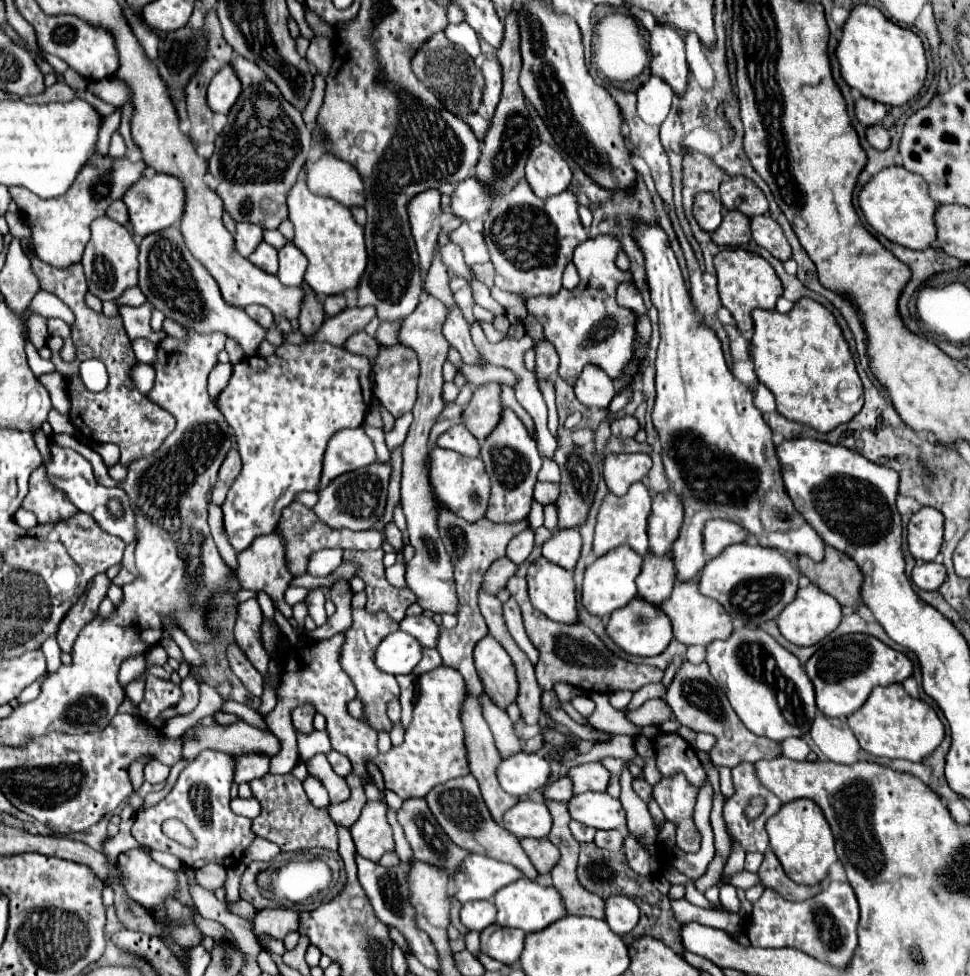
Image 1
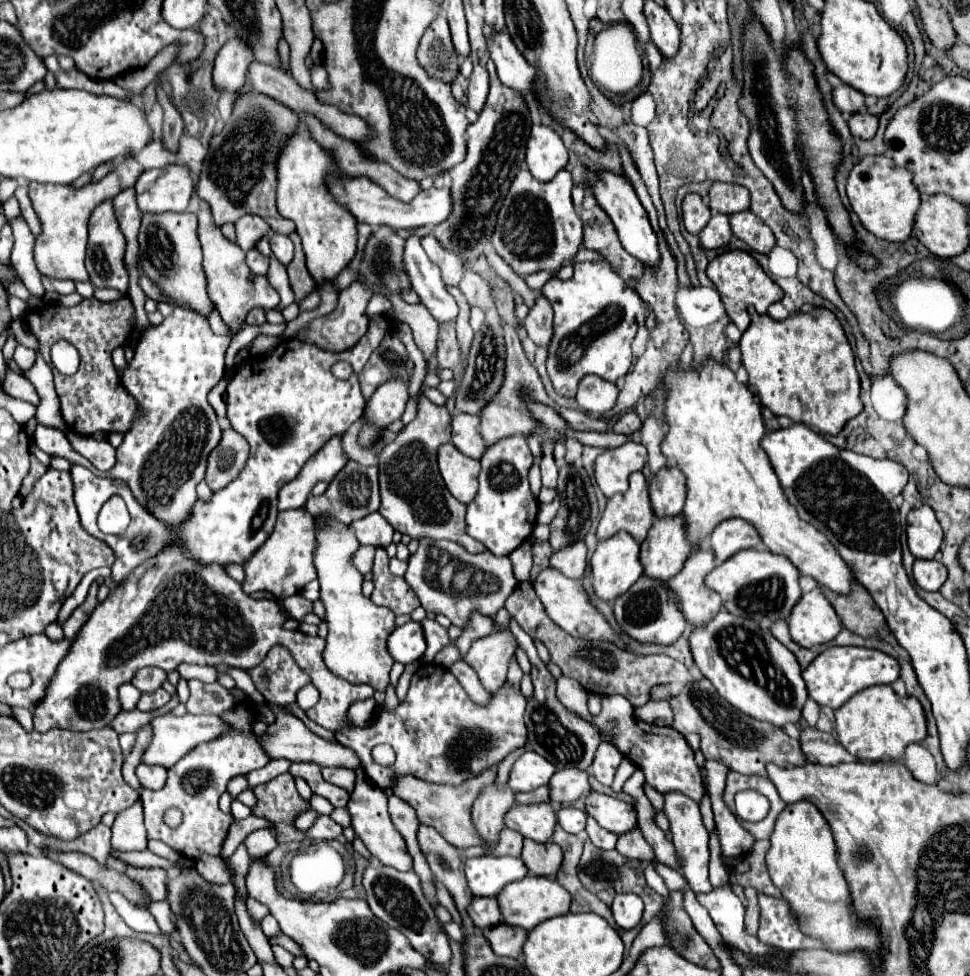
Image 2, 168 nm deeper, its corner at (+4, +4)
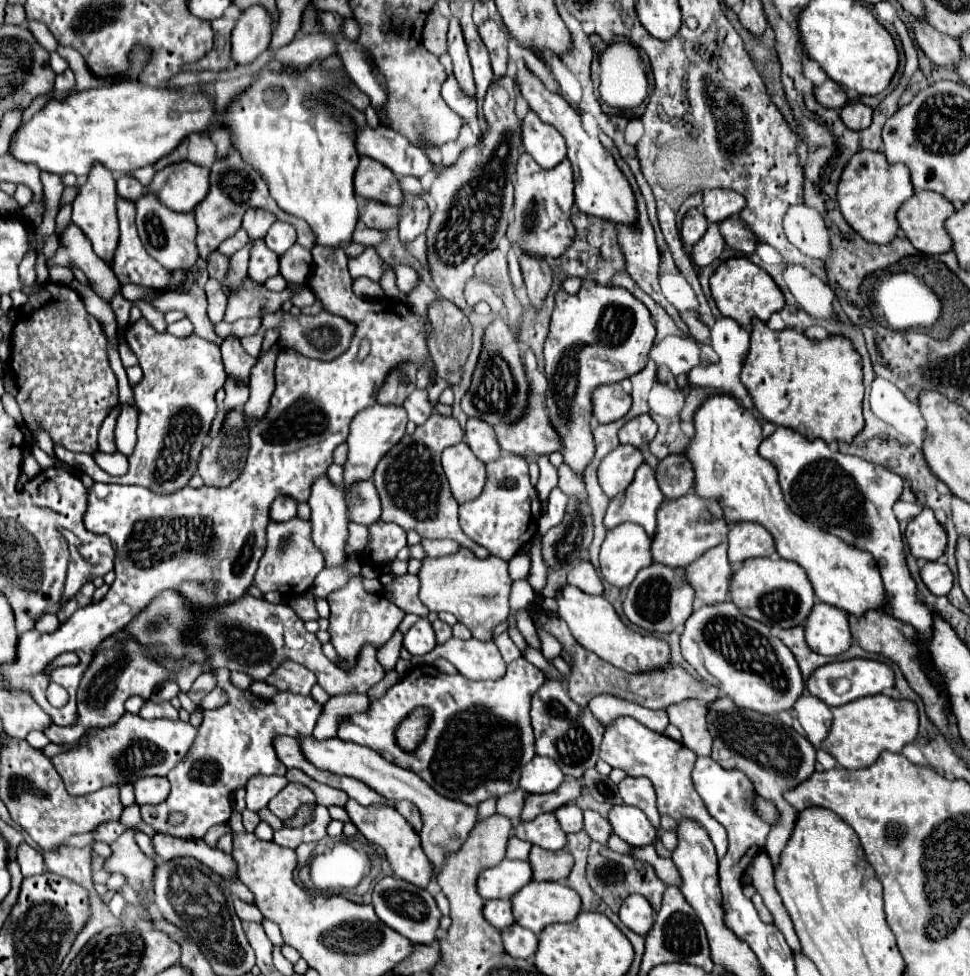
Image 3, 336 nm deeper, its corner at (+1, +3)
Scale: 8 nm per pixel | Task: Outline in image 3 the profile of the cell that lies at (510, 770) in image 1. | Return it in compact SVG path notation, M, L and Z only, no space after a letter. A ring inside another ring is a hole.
M535 755L521 773L521 789L527 793L551 793L565 781L563 771L551 757Z

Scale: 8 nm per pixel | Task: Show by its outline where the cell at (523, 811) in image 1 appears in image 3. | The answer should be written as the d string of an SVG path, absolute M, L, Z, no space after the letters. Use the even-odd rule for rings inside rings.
M541 813L529 823L517 823L515 835L549 851L559 851L567 845L567 835L553 813Z

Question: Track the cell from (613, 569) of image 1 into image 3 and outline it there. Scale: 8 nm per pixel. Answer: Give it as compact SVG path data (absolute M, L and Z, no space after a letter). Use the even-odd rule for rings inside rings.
M621 523L611 529L601 545L601 573L615 587L629 587L639 569L653 563L651 537L633 523Z

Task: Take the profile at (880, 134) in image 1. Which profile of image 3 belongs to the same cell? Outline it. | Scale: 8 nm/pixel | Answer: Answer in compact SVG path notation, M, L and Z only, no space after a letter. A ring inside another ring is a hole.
M851 101L851 103L847 103L845 107L841 107L841 121L849 127L849 129L853 129L853 131L857 131L857 129L865 129L865 127L869 127L871 125L871 109L867 107L867 105L863 105L861 101Z

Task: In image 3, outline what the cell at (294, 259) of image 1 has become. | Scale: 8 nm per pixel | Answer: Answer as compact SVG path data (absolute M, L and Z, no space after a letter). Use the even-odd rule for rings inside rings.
M275 221L271 225L271 229L265 235L265 243L269 249L273 249L277 255L285 253L293 243L297 241L297 233L295 227L285 223L285 221Z

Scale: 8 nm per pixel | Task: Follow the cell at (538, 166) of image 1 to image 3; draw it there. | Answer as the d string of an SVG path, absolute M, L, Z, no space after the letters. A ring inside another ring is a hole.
M529 111L521 121L521 139L525 151L543 167L553 169L567 157L567 145L561 133L539 119L535 111Z

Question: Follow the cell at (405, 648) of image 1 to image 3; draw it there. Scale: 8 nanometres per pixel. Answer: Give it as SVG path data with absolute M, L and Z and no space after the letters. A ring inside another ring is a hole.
M419 619L405 635L403 639L403 647L411 653L411 655L425 655L429 653L433 647L437 645L435 641L435 633L433 627L427 619Z

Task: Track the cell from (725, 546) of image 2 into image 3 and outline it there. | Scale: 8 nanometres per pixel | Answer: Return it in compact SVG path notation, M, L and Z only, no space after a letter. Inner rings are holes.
M759 523L733 525L727 543L729 543L729 561L733 565L753 557L771 557L775 553L775 541L771 533Z

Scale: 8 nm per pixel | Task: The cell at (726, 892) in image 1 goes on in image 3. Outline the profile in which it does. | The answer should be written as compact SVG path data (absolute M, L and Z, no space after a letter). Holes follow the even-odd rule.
M619 717L613 725L607 727L607 731L603 735L599 757L603 761L607 761L611 767L623 769L627 775L647 777L653 783L655 793L657 793L659 815L669 815L675 821L681 821L681 819L697 821L709 833L709 839L715 845L717 857L721 859L727 853L725 829L721 829L721 825L717 825L717 821L713 821L713 817L709 817L709 813L705 813L705 805L697 797L697 791L693 789L691 771L693 771L697 755L691 749L687 749L685 745L681 745L661 733L647 729L645 725L641 725L639 721L635 721L631 717Z

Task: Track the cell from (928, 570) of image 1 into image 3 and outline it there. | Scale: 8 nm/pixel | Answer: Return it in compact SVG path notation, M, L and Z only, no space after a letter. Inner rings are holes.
M927 561L921 567L921 579L933 595L947 595L953 587L953 573L939 561Z

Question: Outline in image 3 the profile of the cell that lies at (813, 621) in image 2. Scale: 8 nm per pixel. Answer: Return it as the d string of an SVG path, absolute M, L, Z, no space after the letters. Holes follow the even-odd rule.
M817 603L805 627L807 645L819 655L841 655L851 647L847 613L825 603Z

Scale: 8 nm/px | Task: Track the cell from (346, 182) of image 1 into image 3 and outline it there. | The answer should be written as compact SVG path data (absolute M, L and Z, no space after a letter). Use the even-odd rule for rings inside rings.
M365 201L365 213L361 221L371 229L391 229L399 223L399 207Z

